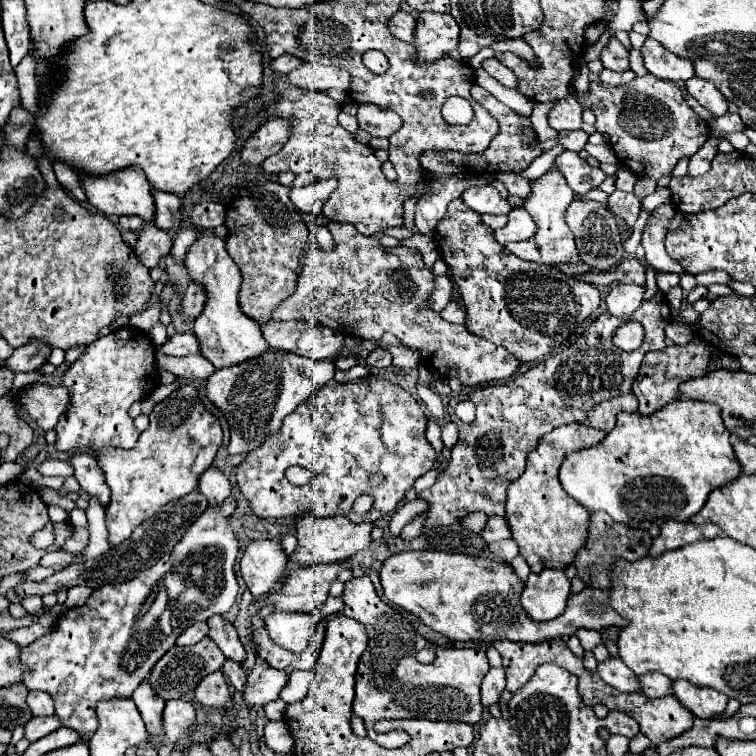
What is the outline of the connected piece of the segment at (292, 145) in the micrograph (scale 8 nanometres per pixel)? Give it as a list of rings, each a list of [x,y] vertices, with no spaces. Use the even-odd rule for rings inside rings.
[[[290,86],[284,96],[268,108],[270,116],[292,118],[292,136],[284,148],[268,156],[262,162],[264,172],[310,172],[316,180],[330,178],[332,172],[338,172],[338,188],[332,192],[332,210],[324,210],[330,220],[354,224],[356,230],[364,236],[384,232],[386,228],[404,226],[402,204],[416,194],[416,186],[400,188],[400,184],[388,182],[382,174],[382,162],[374,156],[374,150],[368,144],[358,142],[348,130],[338,124],[340,104],[332,100],[326,92],[312,92]],[[396,188],[400,188],[400,198],[396,200]]]

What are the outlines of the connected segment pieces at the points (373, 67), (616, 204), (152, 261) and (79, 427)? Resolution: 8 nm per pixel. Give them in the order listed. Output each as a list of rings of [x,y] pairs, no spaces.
[[[376,50],[364,54],[364,64],[369,70],[377,74],[381,74],[389,68],[386,56],[382,52],[376,52]]]
[[[614,192],[608,196],[608,208],[620,216],[628,228],[634,226],[638,214],[640,214],[640,200],[634,194],[626,192]]]
[[[144,228],[134,246],[134,254],[146,268],[154,268],[160,258],[170,254],[172,250],[172,236],[160,228]]]
[[[126,326],[98,338],[74,364],[68,366],[62,376],[62,386],[70,394],[70,406],[62,424],[54,426],[54,446],[58,452],[72,454],[90,448],[90,452],[96,454],[102,448],[132,448],[140,432],[128,416],[128,408],[132,402],[148,398],[160,386],[154,346],[148,334]]]

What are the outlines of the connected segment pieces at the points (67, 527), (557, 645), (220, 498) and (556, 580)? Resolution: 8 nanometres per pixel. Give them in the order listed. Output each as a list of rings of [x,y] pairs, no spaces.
[[[60,522],[60,524],[52,524],[52,532],[56,536],[56,550],[62,548],[62,544],[74,534],[74,526],[70,522]]]
[[[562,638],[526,644],[526,642],[512,642],[512,640],[500,640],[494,642],[494,648],[500,652],[504,670],[506,670],[506,690],[516,692],[522,688],[534,674],[534,670],[544,662],[554,662],[568,672],[580,676],[588,676],[588,672],[582,666],[582,660],[572,654],[572,650],[566,646]]]
[[[208,468],[202,476],[200,476],[200,482],[198,482],[198,490],[206,496],[208,504],[210,506],[220,506],[228,496],[230,496],[230,482],[228,478],[216,470],[216,468]]]
[[[542,570],[540,574],[530,574],[530,578],[526,580],[524,592],[522,592],[522,606],[528,612],[528,616],[532,616],[532,620],[552,620],[556,616],[560,616],[566,608],[566,600],[570,596],[570,580],[566,578],[564,570]]]

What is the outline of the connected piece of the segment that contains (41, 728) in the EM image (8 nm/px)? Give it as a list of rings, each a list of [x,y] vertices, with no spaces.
[[[48,716],[48,718],[32,718],[28,724],[26,724],[26,738],[30,742],[36,742],[44,736],[48,736],[50,732],[54,732],[56,728],[60,728],[60,720],[56,716]]]

